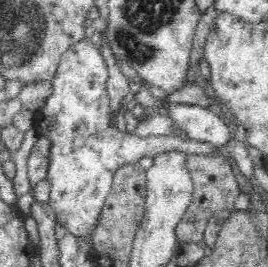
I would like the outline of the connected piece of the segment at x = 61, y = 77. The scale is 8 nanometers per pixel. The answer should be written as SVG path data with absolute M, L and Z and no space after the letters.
M86 38L65 51L50 81L51 91L35 111L34 128L39 137L49 142L49 167L46 180L51 186L48 201L56 219L76 237L84 237L97 223L97 215L112 187L114 173L139 157L182 149L183 153L210 157L217 149L205 141L182 135L160 135L141 138L115 127L116 108L112 107L106 88L107 66L102 53Z

